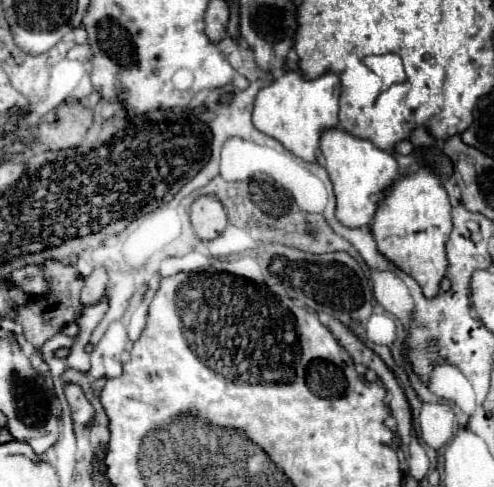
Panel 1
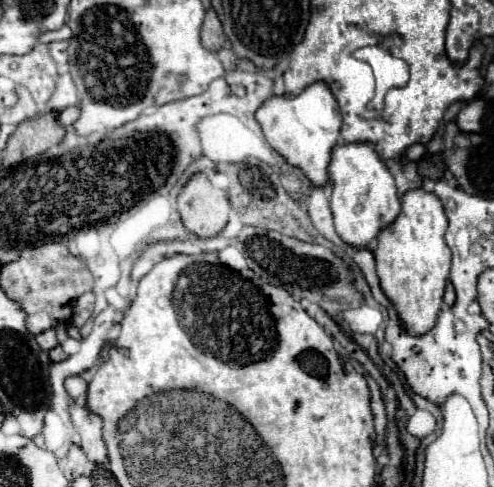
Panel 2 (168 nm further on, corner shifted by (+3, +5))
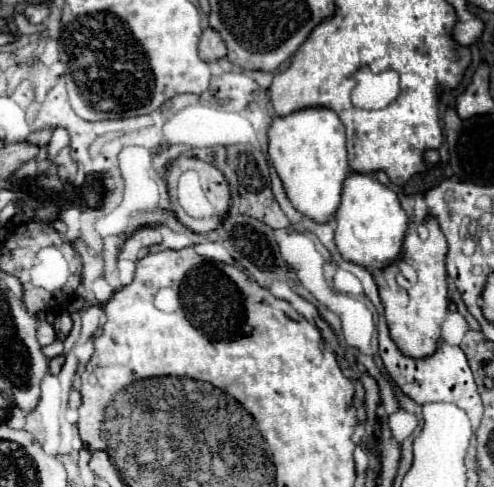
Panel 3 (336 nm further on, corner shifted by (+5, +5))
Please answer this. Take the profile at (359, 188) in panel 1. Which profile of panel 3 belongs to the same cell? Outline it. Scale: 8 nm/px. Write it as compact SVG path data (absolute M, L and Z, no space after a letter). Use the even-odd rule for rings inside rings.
M351 170L343 182L341 204L335 212L335 242L341 256L349 262L361 264L367 270L385 268L399 258L407 228L407 214L403 212L397 194L381 184L375 176Z

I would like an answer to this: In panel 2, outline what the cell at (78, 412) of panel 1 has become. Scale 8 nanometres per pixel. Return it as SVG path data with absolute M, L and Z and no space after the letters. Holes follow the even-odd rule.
M73 406L71 420L81 436L81 448L91 462L105 464L107 462L107 448L101 438L101 424L103 420L87 410L87 406Z

